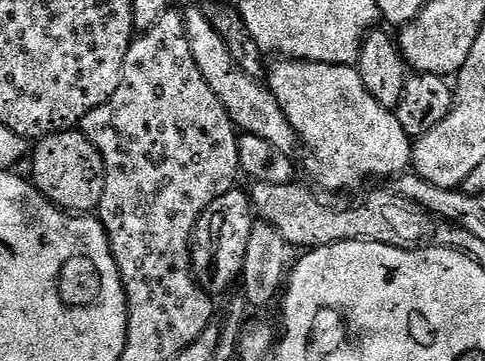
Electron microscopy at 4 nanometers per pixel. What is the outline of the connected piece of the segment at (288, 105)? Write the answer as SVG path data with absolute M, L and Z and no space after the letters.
M278 60L268 70L268 85L276 96L288 124L298 134L298 141L312 157L306 162L306 170L310 173L309 181L319 191L327 190L334 194L337 190L350 190L353 186L362 186L369 178L393 179L407 173L412 166L412 140L400 128L397 113L386 110L372 96L368 96L368 88L364 88L364 80L360 80L357 69L351 66L337 66L323 62L300 62L297 60Z

